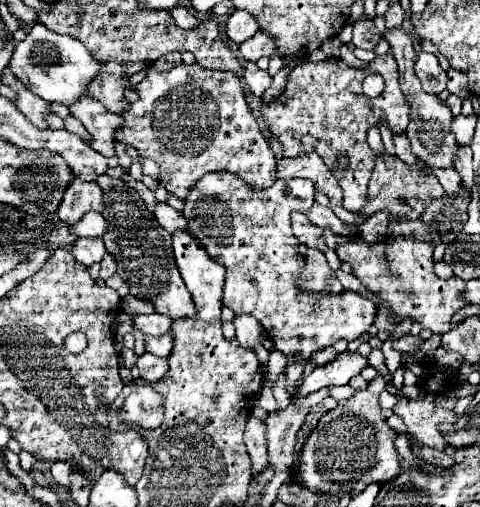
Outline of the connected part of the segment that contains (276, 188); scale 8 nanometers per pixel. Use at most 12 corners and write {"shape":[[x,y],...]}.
{"shape":[[206,173],[188,233],[226,267],[224,305],[256,317],[288,363],[358,339],[376,305],[306,293],[290,227],[308,179],[254,191]]}

